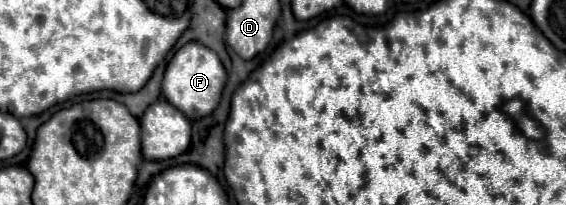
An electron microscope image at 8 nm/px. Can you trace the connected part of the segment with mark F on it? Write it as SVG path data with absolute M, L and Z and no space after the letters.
M193 41L193 43L183 45L169 61L169 65L165 69L161 91L163 91L163 97L167 101L171 101L171 105L175 105L189 119L201 119L201 117L207 117L213 113L213 103L215 103L215 107L219 105L225 79L227 79L227 73L219 61L219 57L205 45Z

